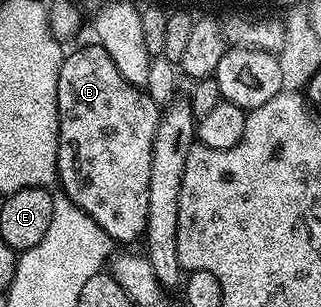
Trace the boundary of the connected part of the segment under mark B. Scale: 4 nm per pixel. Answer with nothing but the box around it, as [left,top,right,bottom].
[56,44,162,242]

